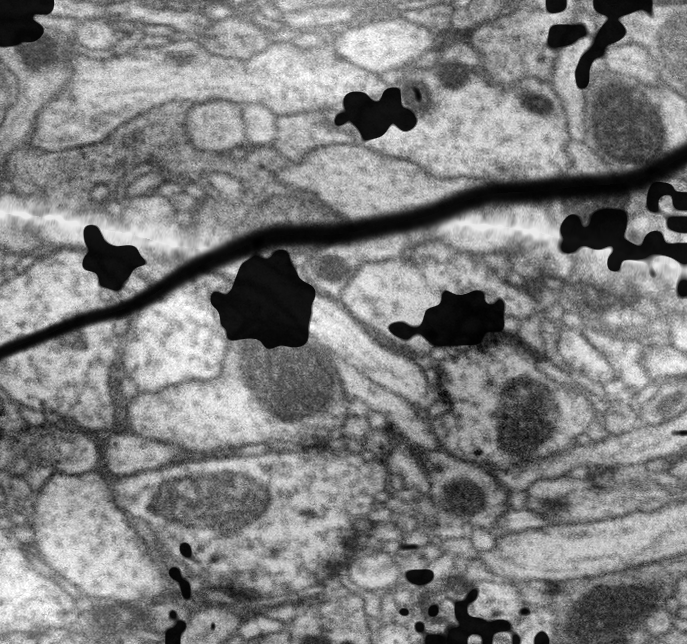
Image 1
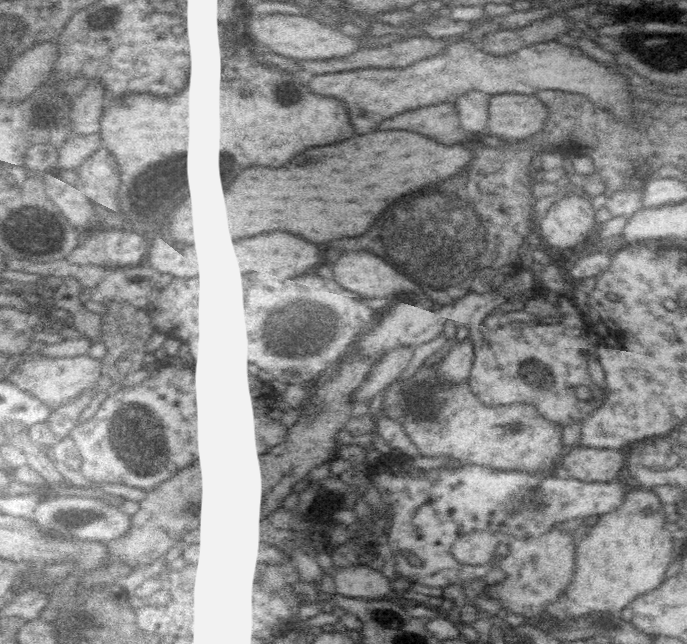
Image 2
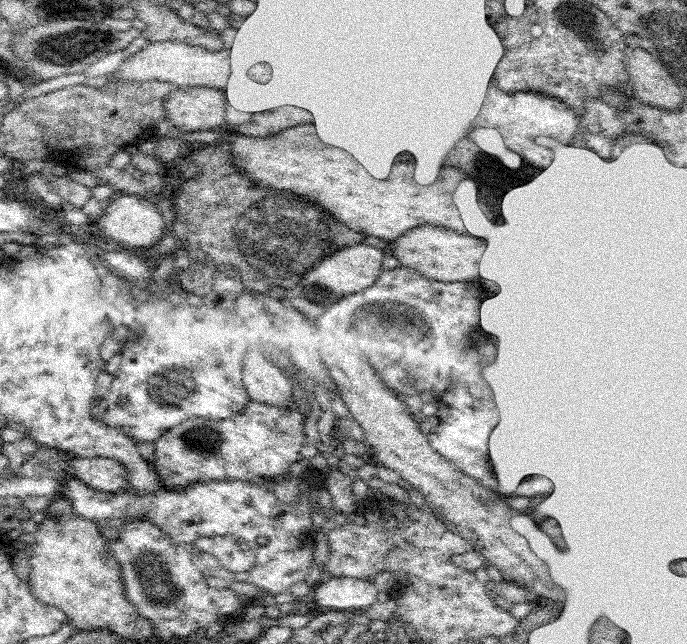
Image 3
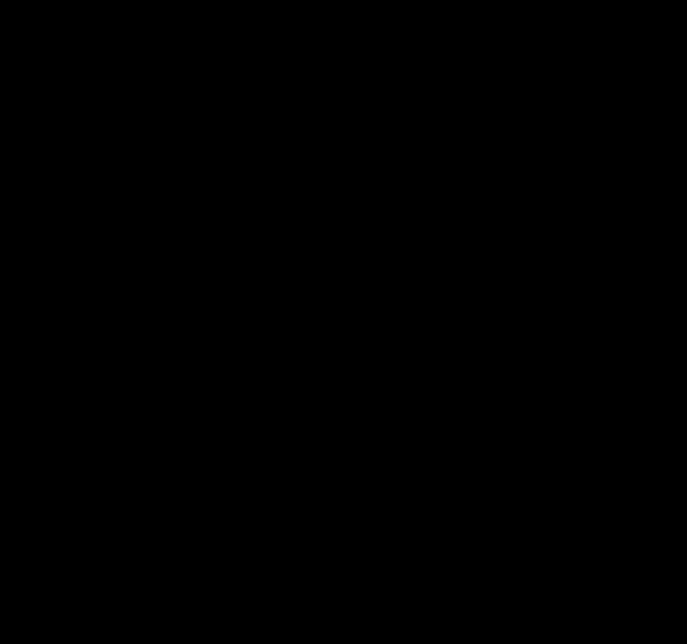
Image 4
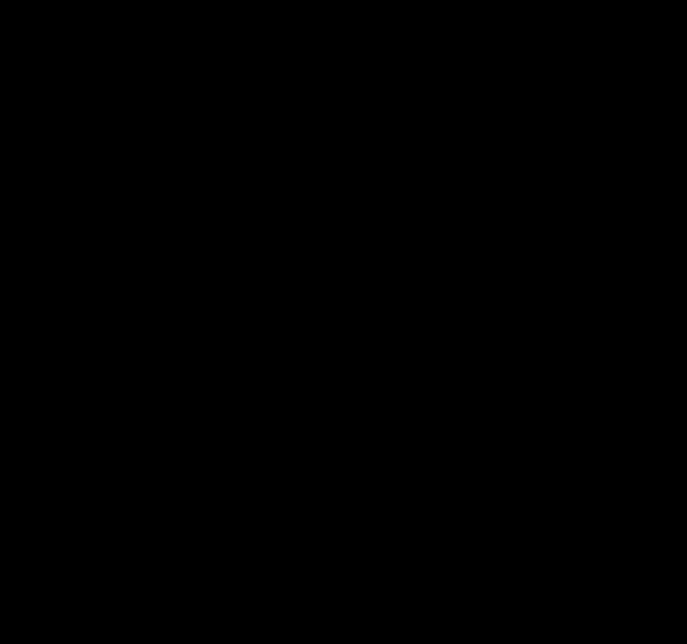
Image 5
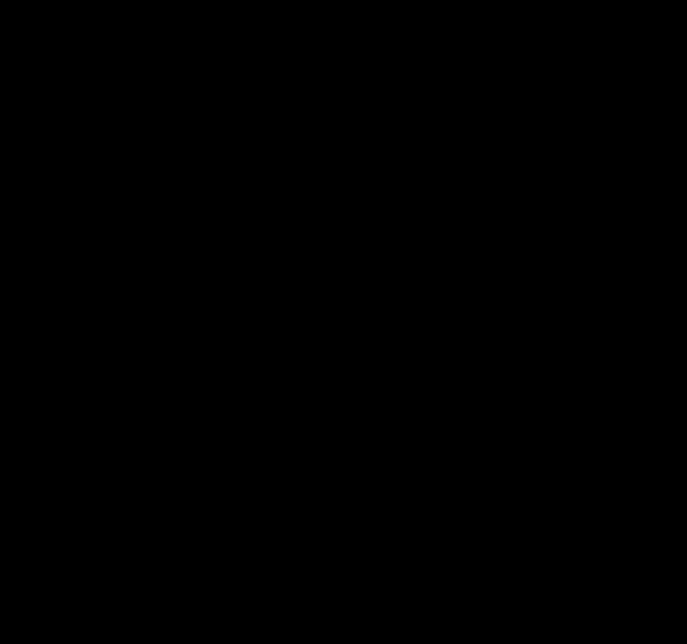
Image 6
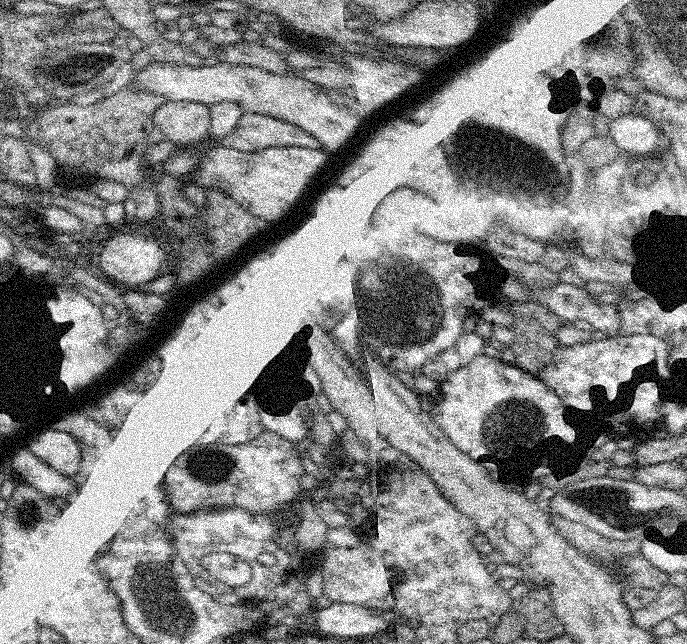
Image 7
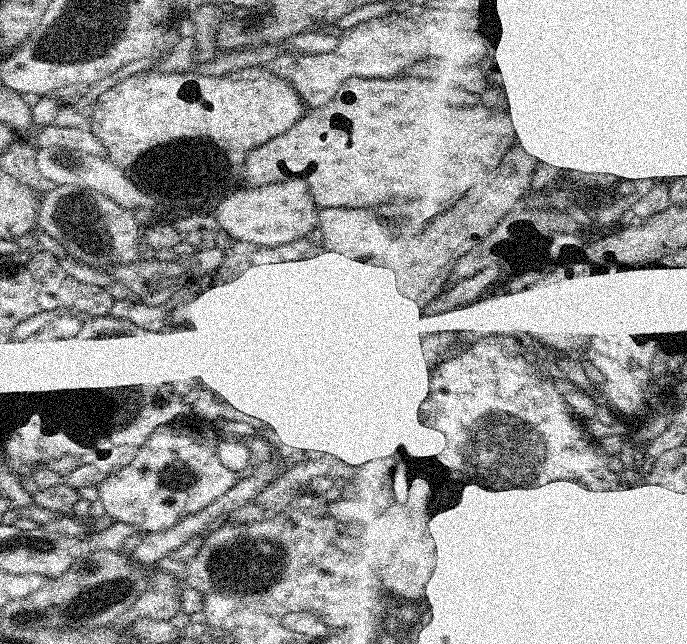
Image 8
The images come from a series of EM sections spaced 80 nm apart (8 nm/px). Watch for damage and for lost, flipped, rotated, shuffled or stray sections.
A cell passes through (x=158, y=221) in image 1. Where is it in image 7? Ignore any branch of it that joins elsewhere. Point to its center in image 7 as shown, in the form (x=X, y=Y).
(x=132, y=259)

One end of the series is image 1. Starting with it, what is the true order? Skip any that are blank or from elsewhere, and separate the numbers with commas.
1, 2, 3, 7, 8

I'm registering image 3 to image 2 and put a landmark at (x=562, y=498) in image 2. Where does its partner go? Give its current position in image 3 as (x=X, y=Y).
(x=144, y=505)

